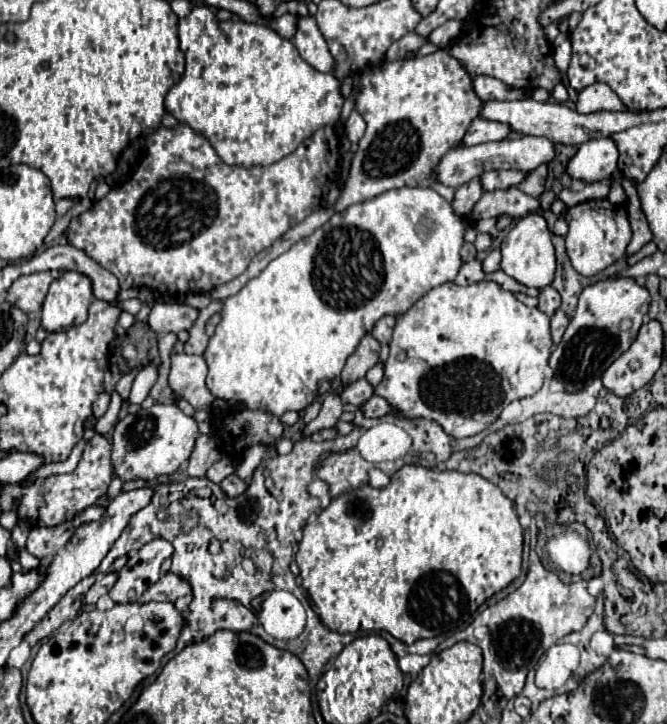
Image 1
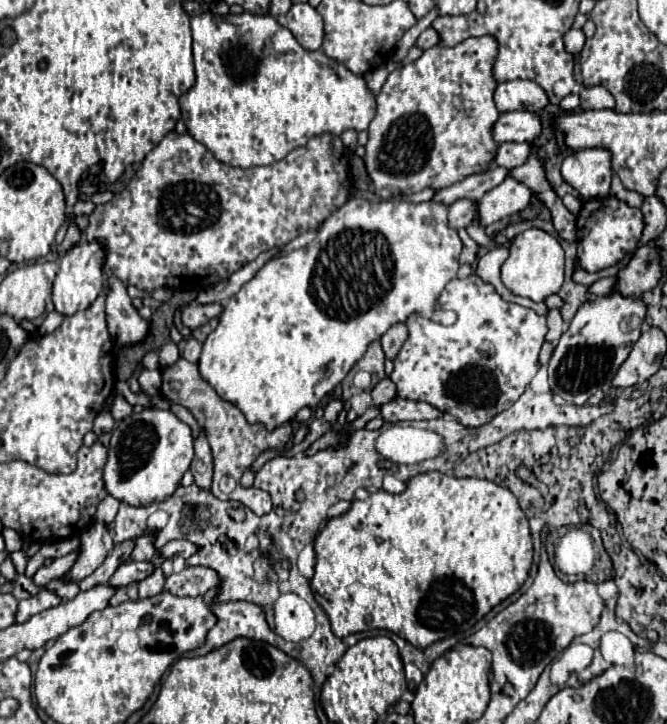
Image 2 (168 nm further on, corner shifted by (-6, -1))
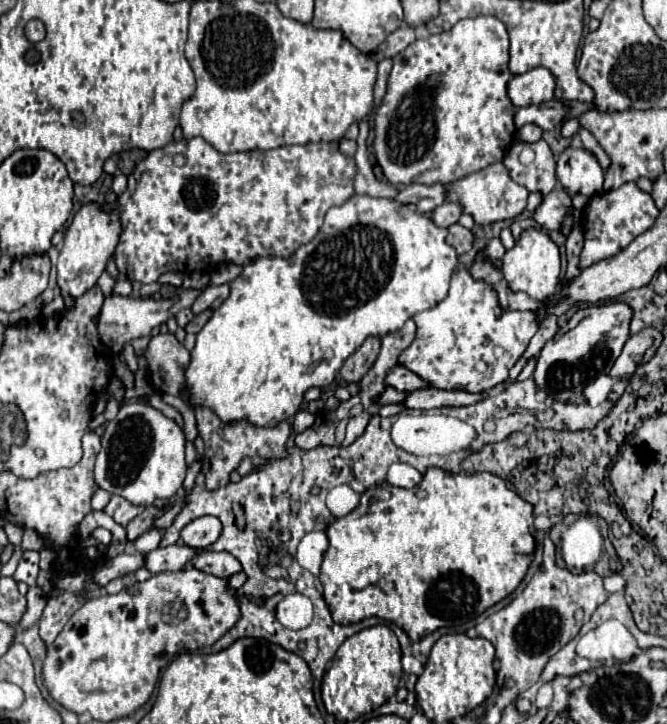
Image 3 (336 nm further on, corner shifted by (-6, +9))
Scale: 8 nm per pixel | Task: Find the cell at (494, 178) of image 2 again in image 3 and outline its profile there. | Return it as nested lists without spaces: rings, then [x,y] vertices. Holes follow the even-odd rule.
[[[413,183],[403,187],[395,199],[401,203],[417,205],[419,213],[431,213],[435,207],[447,201],[447,185],[445,183],[435,183],[435,185]]]

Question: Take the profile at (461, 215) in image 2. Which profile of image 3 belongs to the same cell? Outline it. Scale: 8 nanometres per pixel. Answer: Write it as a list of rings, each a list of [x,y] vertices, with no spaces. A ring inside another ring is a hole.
[[[447,201],[447,203],[443,203],[443,205],[439,205],[439,207],[433,209],[431,219],[433,219],[433,223],[439,225],[439,227],[449,227],[449,225],[457,223],[461,215],[463,215],[463,207],[461,207],[459,203]]]

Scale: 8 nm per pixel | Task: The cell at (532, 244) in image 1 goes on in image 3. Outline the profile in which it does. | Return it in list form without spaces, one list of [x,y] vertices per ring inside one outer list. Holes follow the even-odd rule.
[[[529,227],[521,233],[517,239],[515,247],[509,249],[503,257],[503,275],[509,283],[511,291],[525,291],[533,299],[545,299],[557,289],[559,283],[559,273],[561,273],[561,257],[559,257],[559,247],[547,233],[541,229]]]

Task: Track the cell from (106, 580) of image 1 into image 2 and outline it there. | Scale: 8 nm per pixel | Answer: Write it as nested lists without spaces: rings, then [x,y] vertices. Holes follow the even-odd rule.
[[[127,561],[115,571],[115,575],[111,577],[109,583],[113,587],[127,587],[131,583],[143,581],[151,573],[153,573],[153,563],[151,561]]]

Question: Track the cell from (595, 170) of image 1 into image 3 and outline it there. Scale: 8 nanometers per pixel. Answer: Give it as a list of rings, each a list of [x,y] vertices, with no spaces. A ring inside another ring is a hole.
[[[567,147],[559,159],[557,159],[557,179],[561,181],[561,185],[571,193],[581,193],[585,197],[593,197],[595,193],[601,193],[603,191],[603,181],[605,181],[605,171],[603,167],[599,165],[597,157],[587,151],[587,149],[573,149],[573,147]]]

